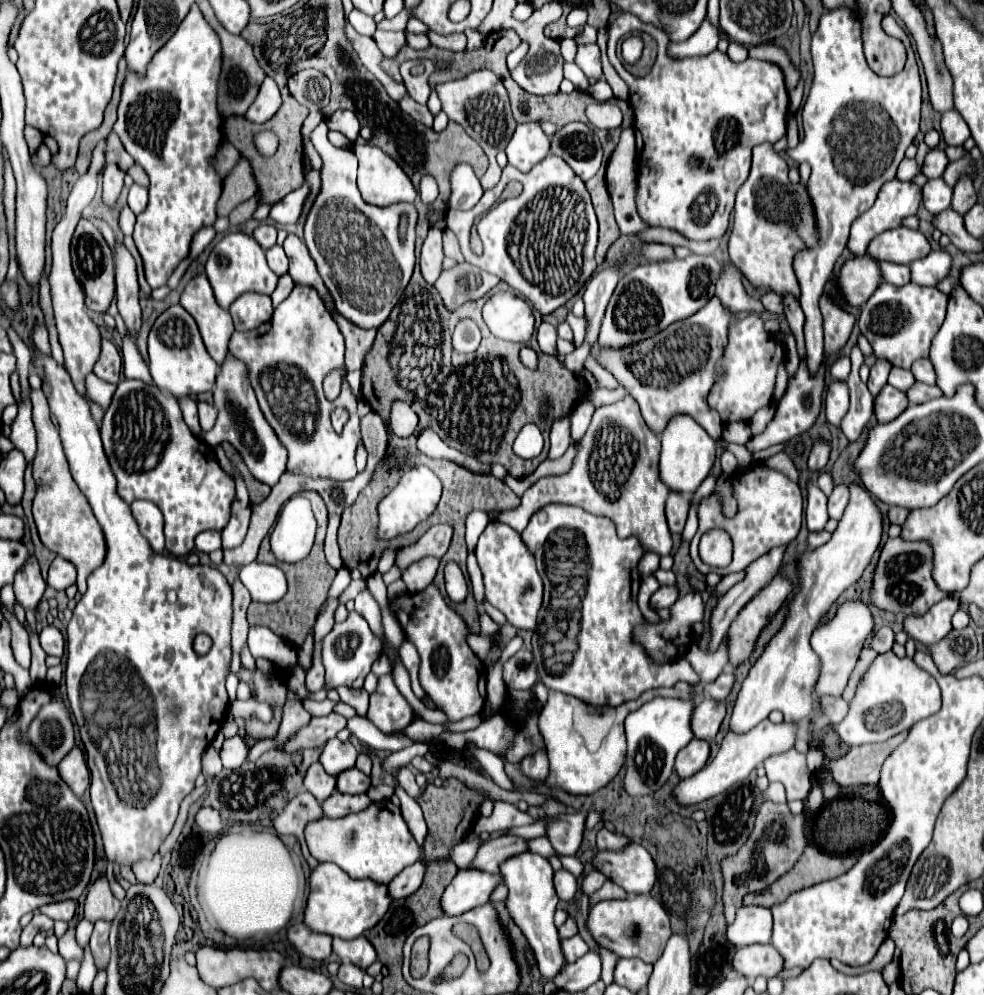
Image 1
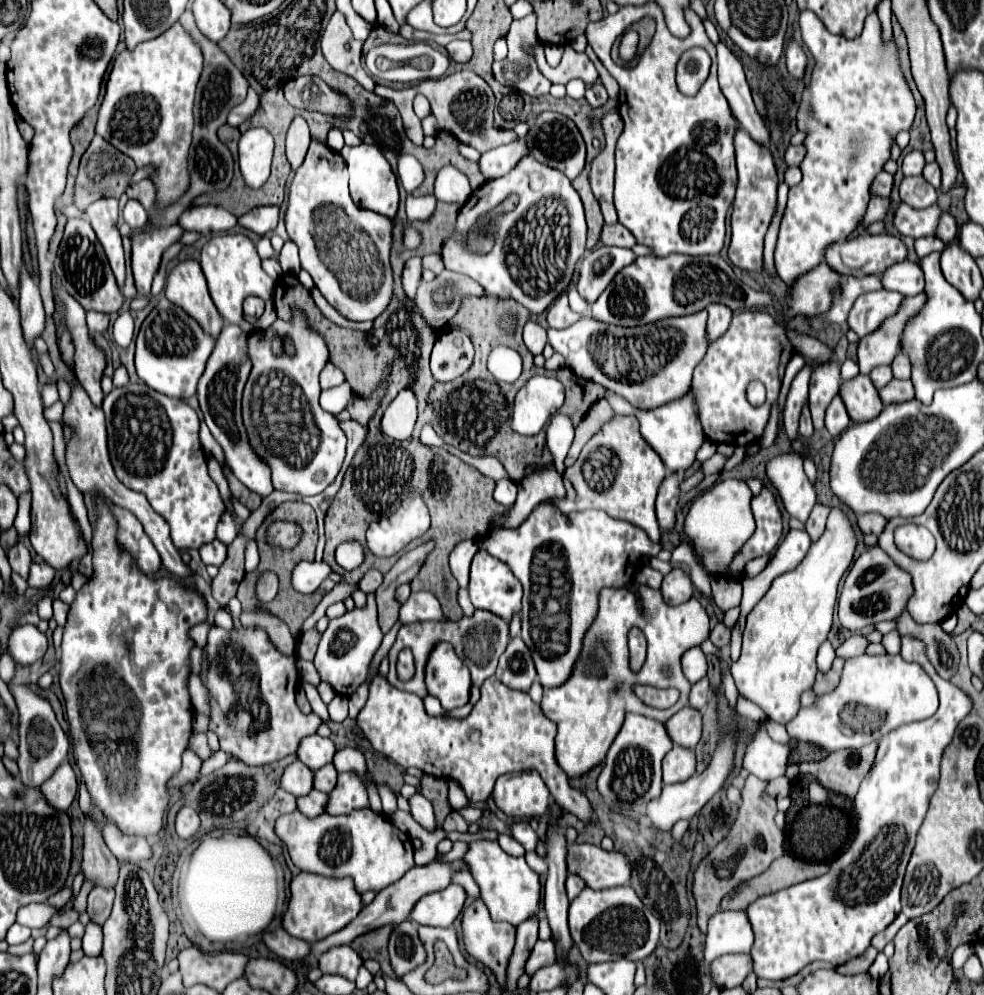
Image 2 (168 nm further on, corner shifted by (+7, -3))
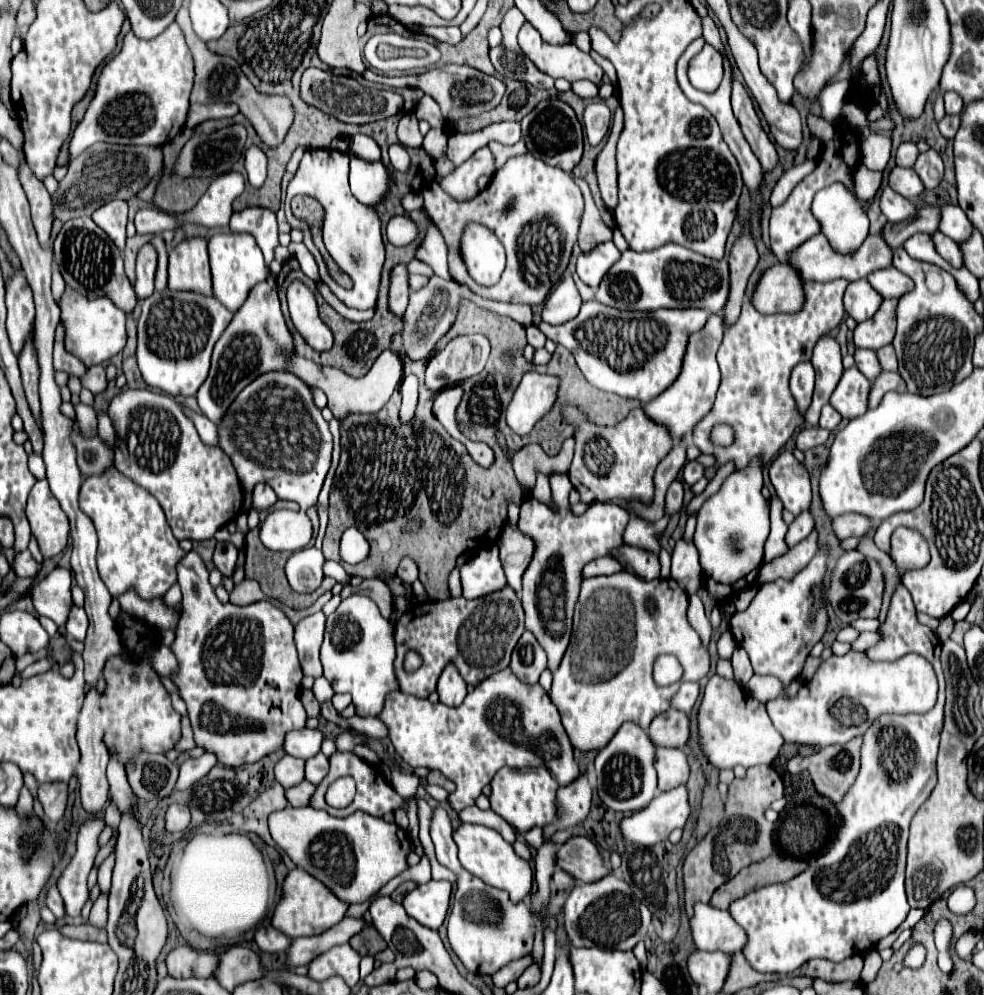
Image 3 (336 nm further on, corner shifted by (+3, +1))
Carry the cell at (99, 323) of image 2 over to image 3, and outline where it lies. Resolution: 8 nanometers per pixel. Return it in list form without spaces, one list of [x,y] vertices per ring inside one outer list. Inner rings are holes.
[[[66,287],[62,299],[58,301],[62,309],[62,321],[66,327],[66,349],[84,361],[86,367],[100,365],[102,361],[112,359],[126,345],[126,313],[120,311],[108,297],[84,299],[72,287]]]

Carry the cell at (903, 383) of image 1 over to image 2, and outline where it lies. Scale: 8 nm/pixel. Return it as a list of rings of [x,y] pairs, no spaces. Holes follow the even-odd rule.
[[[888,365],[874,367],[874,369],[870,371],[870,379],[872,379],[872,383],[874,383],[876,389],[878,389],[878,387],[884,387],[884,385],[890,383],[890,379],[892,379],[892,371],[890,371]]]

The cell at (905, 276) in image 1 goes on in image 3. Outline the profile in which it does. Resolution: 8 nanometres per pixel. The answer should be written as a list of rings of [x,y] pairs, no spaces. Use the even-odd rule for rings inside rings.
[[[846,279],[804,283],[806,305],[798,313],[760,315],[750,301],[744,301],[740,317],[732,327],[726,329],[718,351],[722,383],[716,403],[694,429],[694,445],[702,453],[712,453],[718,459],[714,469],[706,469],[708,479],[712,479],[716,469],[726,461],[734,461],[736,469],[744,469],[750,459],[762,455],[766,465],[786,445],[794,429],[804,423],[802,415],[796,411],[794,397],[788,389],[788,379],[798,363],[810,361],[816,341],[836,329],[844,319],[844,287],[848,287]],[[720,423],[734,429],[734,443],[728,447],[714,445],[710,439],[714,425]]]

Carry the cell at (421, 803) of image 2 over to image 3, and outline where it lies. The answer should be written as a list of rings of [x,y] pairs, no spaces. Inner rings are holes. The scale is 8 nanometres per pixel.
[[[434,807],[432,819],[430,819],[430,835],[436,847],[436,859],[458,875],[458,883],[456,883],[456,891],[454,891],[452,907],[450,907],[450,917],[448,917],[448,939],[450,939],[452,949],[462,959],[468,971],[494,975],[500,967],[532,951],[536,919],[532,917],[524,901],[512,905],[506,891],[488,887],[484,881],[476,879],[460,865],[452,831],[454,827],[450,823],[446,809]]]

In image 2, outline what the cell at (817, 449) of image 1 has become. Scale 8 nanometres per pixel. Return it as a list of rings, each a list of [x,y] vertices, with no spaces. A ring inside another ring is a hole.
[[[808,405],[802,407],[802,415],[800,415],[800,427],[798,427],[798,433],[800,437],[812,437],[812,419],[810,419],[810,411],[808,411]]]

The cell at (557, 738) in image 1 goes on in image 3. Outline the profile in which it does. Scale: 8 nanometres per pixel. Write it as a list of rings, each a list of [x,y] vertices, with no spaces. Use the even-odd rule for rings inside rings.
[[[628,571],[588,577],[582,581],[580,597],[574,611],[574,631],[570,639],[570,647],[554,671],[554,681],[550,689],[550,699],[558,707],[564,729],[570,737],[570,743],[578,751],[600,751],[600,747],[608,745],[608,739],[616,735],[622,723],[634,721],[642,727],[648,727],[652,719],[672,707],[672,695],[676,695],[676,683],[668,687],[658,687],[652,679],[652,665],[658,655],[672,653],[684,667],[682,681],[700,681],[706,677],[710,659],[708,651],[704,651],[698,633],[692,629],[688,617],[688,595],[678,587],[678,583],[670,579],[652,579],[644,581]],[[648,597],[654,599],[658,609],[650,613],[644,603]]]

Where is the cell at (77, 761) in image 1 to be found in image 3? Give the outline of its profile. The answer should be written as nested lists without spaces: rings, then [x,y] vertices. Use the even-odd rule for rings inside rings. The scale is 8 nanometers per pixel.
[[[52,781],[52,783],[40,785],[38,787],[38,799],[44,807],[44,815],[52,823],[58,823],[66,811],[66,803],[68,803],[68,783]]]

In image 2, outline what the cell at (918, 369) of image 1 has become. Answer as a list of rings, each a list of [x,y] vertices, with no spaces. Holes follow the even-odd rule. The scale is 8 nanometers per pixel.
[[[898,353],[890,367],[892,367],[892,373],[896,379],[910,379],[910,363],[904,353]]]

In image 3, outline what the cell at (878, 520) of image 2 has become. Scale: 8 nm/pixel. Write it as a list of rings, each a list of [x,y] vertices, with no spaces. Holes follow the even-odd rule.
[[[848,513],[848,515],[840,515],[834,519],[834,533],[840,537],[840,539],[846,539],[846,537],[864,537],[868,531],[872,531],[876,525],[872,523],[872,519],[868,519],[866,515],[854,515],[854,513]]]

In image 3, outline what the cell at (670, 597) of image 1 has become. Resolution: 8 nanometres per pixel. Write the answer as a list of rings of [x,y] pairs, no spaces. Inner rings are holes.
[[[678,541],[672,551],[672,579],[680,583],[680,589],[688,595],[694,595],[700,587],[704,587],[704,573],[700,581],[700,563],[698,551],[692,543]]]

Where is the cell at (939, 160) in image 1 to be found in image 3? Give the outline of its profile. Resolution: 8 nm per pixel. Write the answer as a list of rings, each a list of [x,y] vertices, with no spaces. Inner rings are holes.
[[[902,143],[896,151],[896,165],[912,167],[912,163],[916,163],[916,155],[920,155],[916,143]]]

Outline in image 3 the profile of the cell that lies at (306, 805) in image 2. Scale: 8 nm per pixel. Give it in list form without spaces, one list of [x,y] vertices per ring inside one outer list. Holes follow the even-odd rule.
[[[302,781],[300,785],[294,785],[294,787],[286,789],[286,799],[290,801],[292,807],[304,807],[304,805],[310,805],[312,791],[316,791],[316,785],[312,785],[308,781]]]

